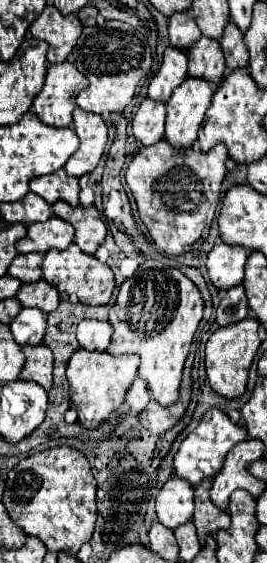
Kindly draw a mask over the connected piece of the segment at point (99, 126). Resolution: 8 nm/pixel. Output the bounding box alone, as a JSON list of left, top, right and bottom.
[64,108,108,178]

